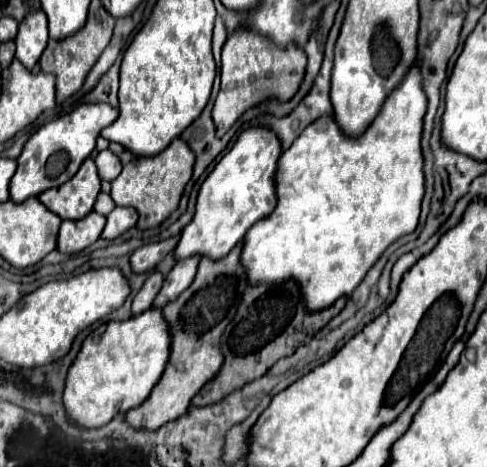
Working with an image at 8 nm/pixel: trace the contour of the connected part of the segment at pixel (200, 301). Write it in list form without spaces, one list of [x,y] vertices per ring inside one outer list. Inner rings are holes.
[[[240,241],[222,261],[202,259],[190,289],[182,291],[182,297],[170,301],[170,305],[164,307],[164,317],[170,323],[172,333],[170,361],[164,369],[162,379],[152,389],[150,397],[142,405],[126,413],[126,421],[132,427],[154,431],[164,423],[178,419],[190,407],[192,397],[220,371],[222,367],[220,337],[226,325],[234,319],[242,293],[248,287],[248,277],[240,263],[242,245],[244,241]]]

